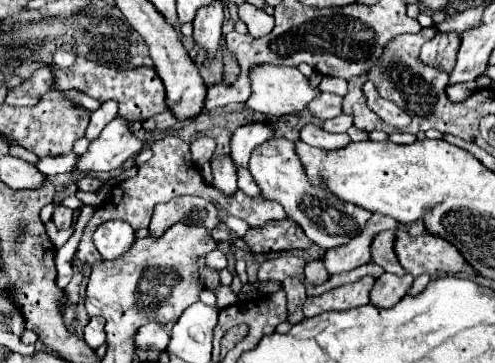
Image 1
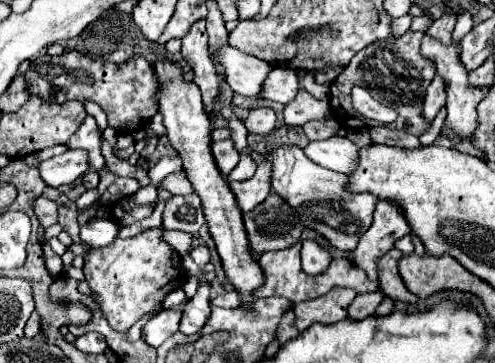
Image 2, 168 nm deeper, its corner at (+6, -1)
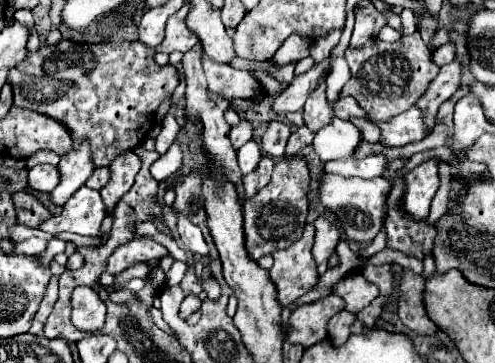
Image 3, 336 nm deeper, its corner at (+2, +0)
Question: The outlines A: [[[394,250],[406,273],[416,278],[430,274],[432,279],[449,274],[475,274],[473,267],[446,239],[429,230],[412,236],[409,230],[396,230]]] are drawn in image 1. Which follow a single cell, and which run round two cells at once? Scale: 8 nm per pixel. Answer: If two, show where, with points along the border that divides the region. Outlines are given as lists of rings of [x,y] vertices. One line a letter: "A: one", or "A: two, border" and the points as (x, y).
A: one

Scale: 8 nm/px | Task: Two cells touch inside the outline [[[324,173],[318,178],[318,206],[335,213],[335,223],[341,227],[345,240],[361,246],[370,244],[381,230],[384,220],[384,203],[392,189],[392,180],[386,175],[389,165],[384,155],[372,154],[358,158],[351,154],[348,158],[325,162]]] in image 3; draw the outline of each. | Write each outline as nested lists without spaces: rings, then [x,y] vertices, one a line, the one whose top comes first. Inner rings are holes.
[[[351,154],[348,158],[329,160],[324,165],[324,172],[329,174],[371,179],[386,175],[389,164],[384,155],[372,154],[360,159]]]
[[[324,172],[318,178],[317,195],[319,195],[318,206],[329,209],[335,213],[335,223],[341,227],[341,233],[345,240],[351,240],[361,246],[370,244],[381,230],[384,220],[384,203],[392,189],[392,180],[387,175],[376,178],[363,179],[347,177]]]

